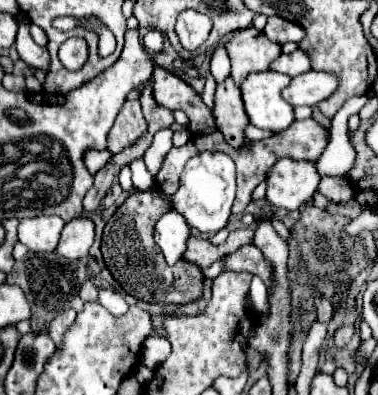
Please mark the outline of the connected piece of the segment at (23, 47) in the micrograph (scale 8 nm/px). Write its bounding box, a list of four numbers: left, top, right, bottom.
[16,18,50,74]

